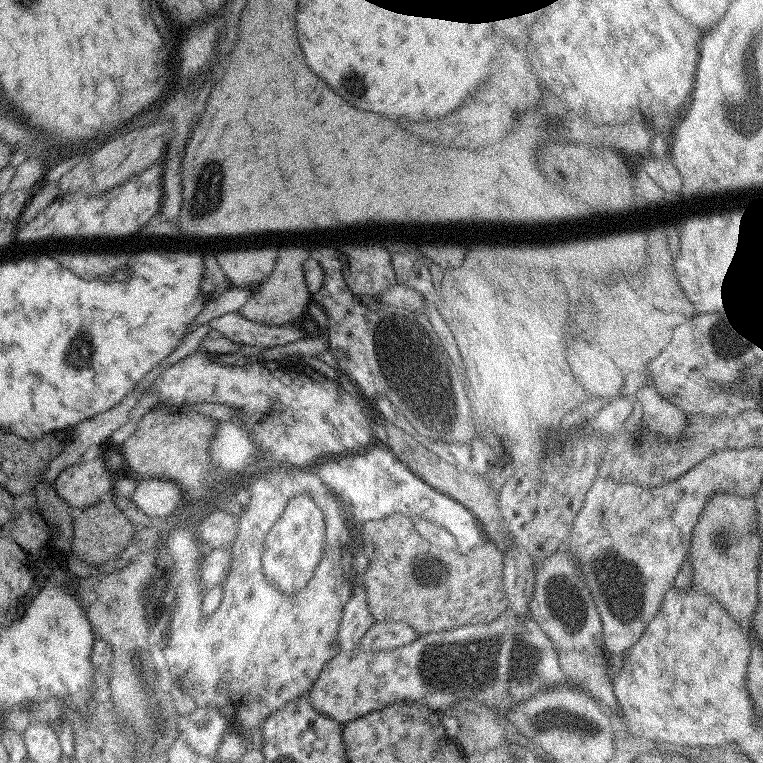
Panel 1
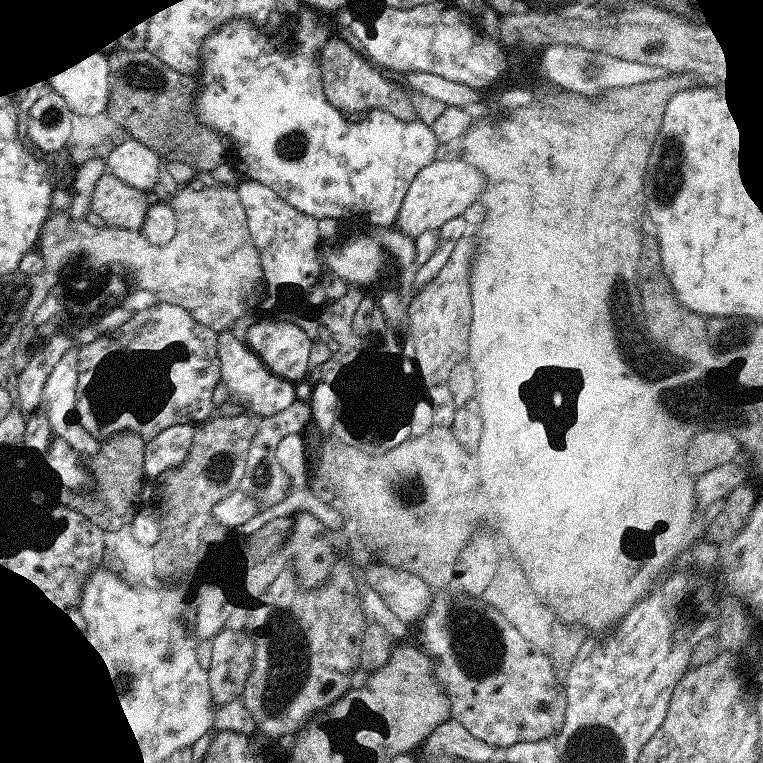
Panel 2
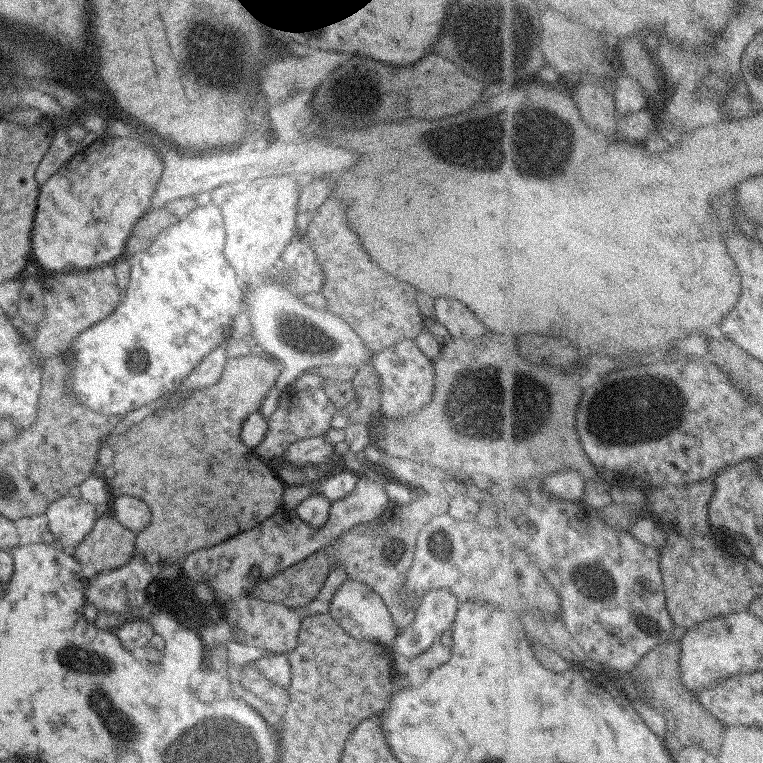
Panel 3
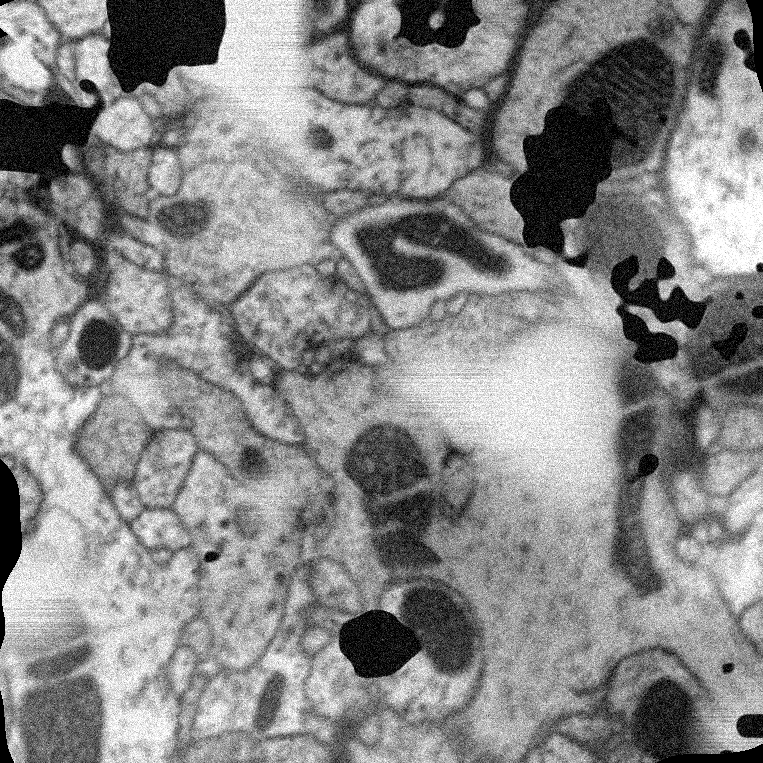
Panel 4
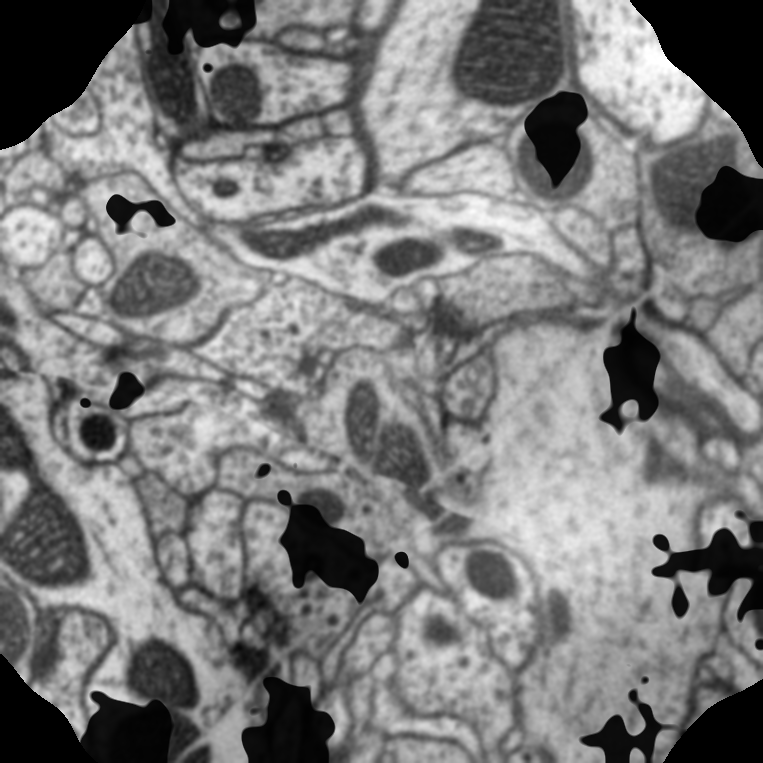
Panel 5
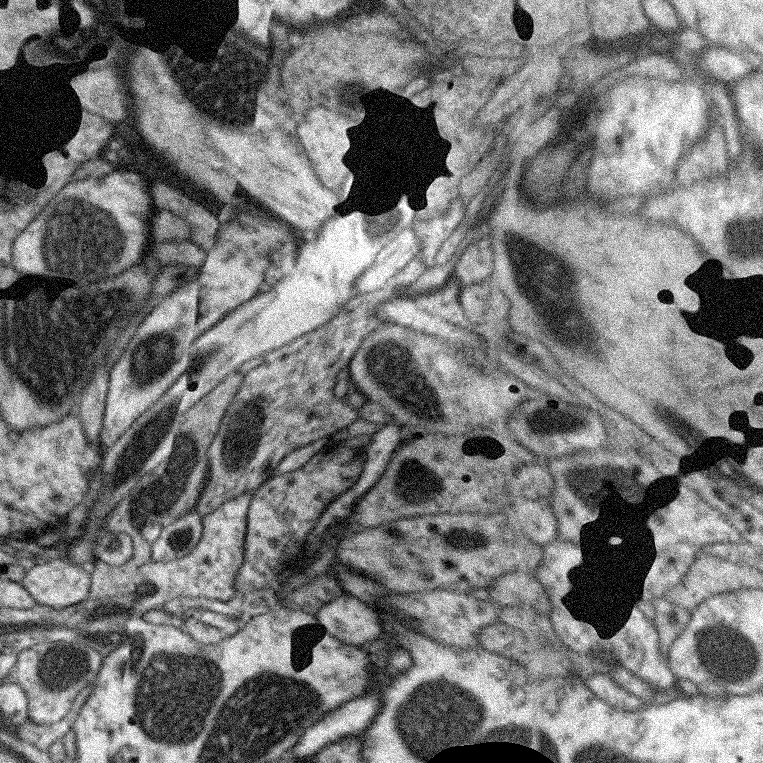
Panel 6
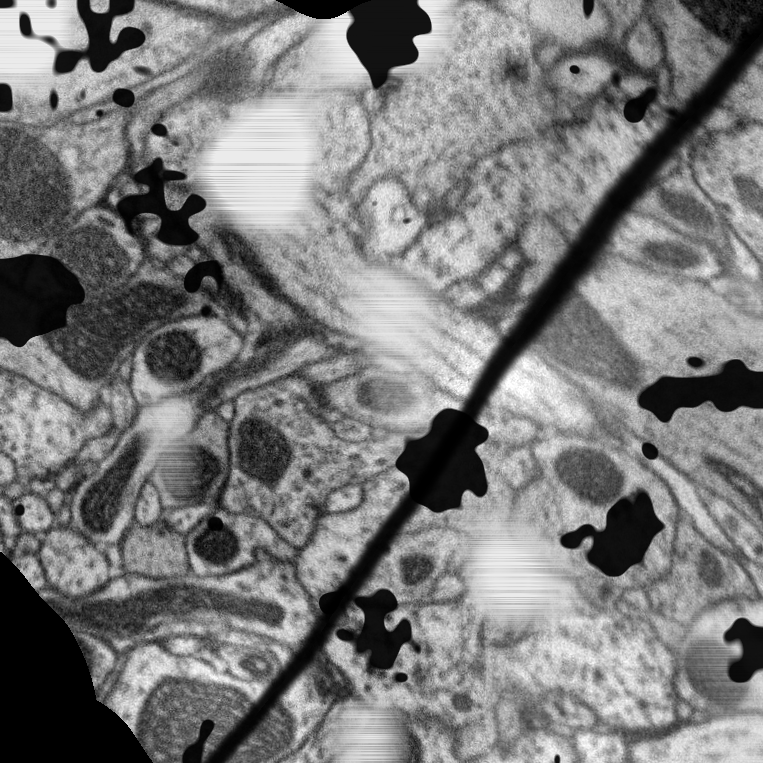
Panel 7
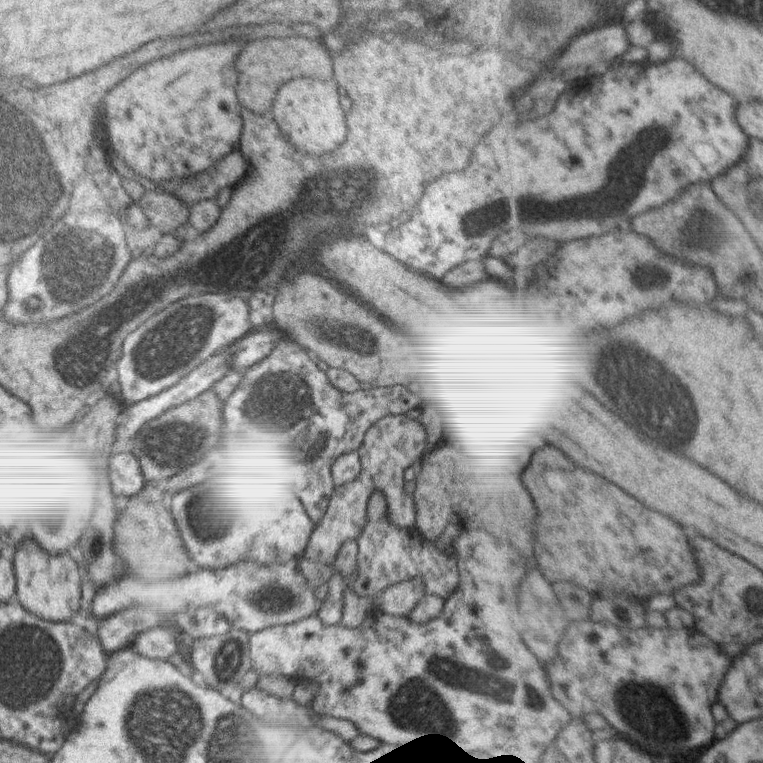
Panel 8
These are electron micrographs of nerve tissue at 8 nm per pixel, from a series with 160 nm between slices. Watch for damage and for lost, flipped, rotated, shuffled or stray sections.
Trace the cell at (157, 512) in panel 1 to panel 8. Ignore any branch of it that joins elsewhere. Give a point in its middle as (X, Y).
(123, 473)

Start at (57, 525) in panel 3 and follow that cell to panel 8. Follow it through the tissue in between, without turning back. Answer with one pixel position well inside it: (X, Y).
(52, 588)

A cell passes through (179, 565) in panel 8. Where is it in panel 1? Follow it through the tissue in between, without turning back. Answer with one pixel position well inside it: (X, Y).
(101, 535)

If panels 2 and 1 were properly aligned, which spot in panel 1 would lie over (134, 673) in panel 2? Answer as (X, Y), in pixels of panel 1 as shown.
(535, 732)

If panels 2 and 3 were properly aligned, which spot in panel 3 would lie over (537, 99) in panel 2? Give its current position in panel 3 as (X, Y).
(204, 117)

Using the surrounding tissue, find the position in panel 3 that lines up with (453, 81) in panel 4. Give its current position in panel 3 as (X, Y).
(138, 206)

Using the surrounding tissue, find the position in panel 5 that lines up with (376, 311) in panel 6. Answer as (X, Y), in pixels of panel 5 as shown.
(381, 320)

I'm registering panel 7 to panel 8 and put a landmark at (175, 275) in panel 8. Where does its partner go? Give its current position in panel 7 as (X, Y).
(173, 289)

